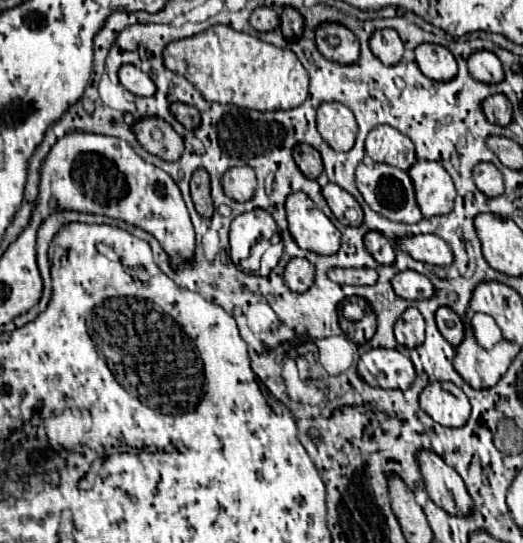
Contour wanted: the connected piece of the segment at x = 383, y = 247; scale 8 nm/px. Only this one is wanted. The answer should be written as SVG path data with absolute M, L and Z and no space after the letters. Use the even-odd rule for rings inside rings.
M369 232L365 234L365 246L371 252L371 256L379 262L379 264L393 264L395 262L395 250L391 240L387 240L383 234L379 232Z

